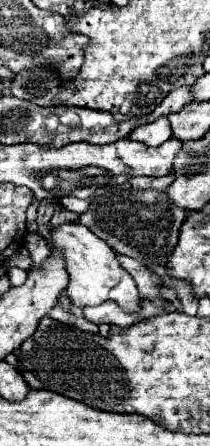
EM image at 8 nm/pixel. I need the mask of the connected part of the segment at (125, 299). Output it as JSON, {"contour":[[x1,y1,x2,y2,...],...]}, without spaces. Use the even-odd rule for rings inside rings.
{"contour":[[65,223,53,229,51,251,55,249,61,249,65,253,65,263,69,273,67,295,73,301,73,305,87,307,87,305,101,305,103,301,115,301,127,313,135,313,141,309,141,295,137,291,137,285,133,277,121,269,117,253,97,235,93,235,85,225]]}

